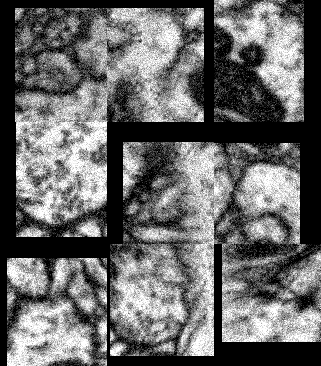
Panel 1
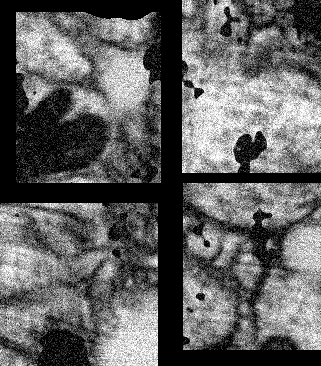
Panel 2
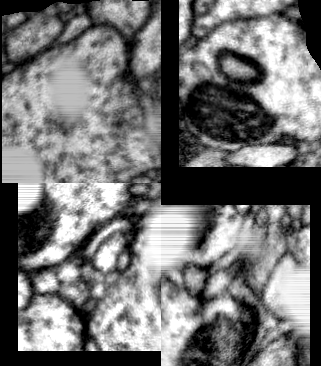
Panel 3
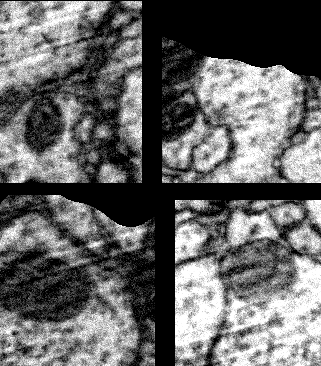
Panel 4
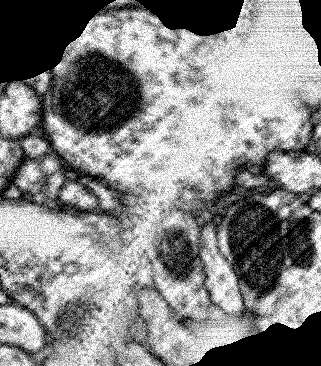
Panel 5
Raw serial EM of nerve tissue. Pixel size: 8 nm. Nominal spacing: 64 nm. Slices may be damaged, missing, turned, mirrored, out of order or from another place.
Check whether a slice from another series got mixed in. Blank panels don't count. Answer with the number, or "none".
4

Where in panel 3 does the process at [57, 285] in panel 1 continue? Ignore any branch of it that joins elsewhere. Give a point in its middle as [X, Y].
[45, 282]

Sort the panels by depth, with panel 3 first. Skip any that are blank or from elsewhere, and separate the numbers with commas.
3, 5, 2, 1

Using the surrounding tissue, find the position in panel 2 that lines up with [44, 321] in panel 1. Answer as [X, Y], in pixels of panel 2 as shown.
[287, 294]

